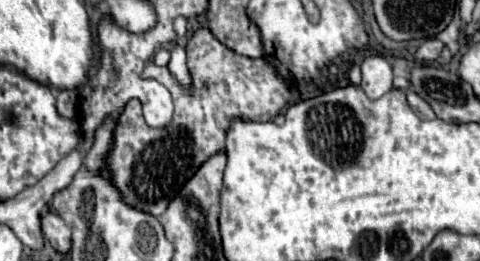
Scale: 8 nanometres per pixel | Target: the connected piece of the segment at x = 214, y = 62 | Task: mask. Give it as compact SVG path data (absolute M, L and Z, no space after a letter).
M208 28L196 30L186 44L188 66L194 74L194 94L186 94L170 78L166 66L146 64L142 78L164 84L174 100L174 120L170 126L152 130L144 122L138 100L126 102L114 128L114 142L106 156L106 168L122 202L160 218L182 186L214 154L226 148L226 132L234 118L246 122L268 122L286 106L292 86L280 78L262 58L246 58L220 44Z

